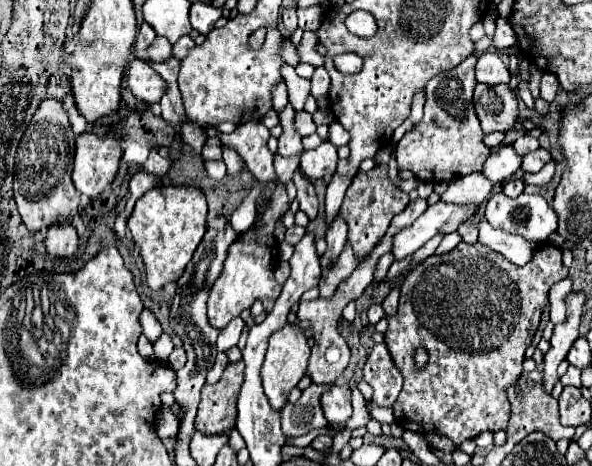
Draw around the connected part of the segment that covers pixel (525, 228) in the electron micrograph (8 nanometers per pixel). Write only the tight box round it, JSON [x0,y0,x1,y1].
[485,193,557,241]

